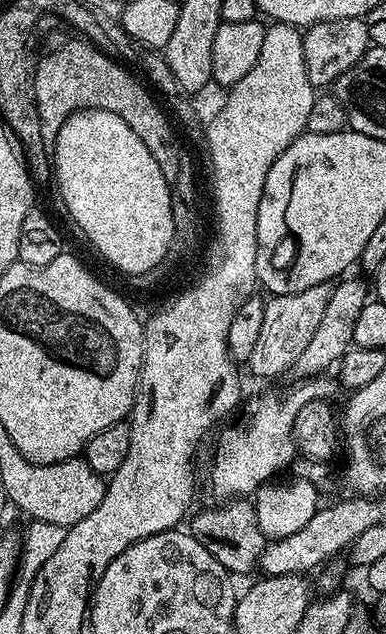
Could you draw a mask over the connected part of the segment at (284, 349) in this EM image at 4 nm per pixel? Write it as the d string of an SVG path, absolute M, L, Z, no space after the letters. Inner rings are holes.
M328 284L314 285L302 292L279 294L269 297L263 305L259 337L256 339L248 369L260 378L274 378L293 369L296 359L308 348L317 325L328 306L331 287Z

